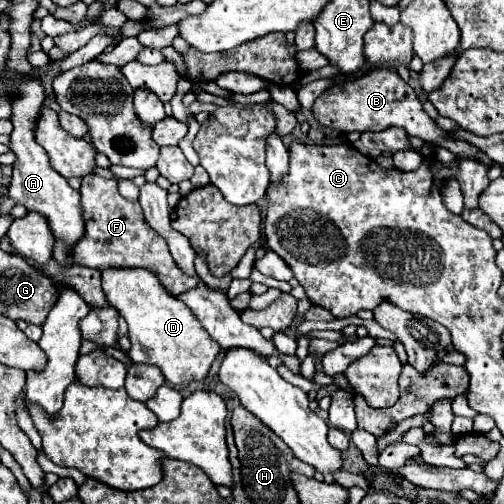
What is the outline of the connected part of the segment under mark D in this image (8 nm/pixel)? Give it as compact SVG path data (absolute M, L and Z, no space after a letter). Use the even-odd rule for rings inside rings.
M141 267L105 269L101 271L101 283L107 303L111 303L129 325L129 357L135 363L159 367L169 385L203 381L207 377L213 359L222 350L221 345L199 327L199 321L185 303L169 295L153 271Z

